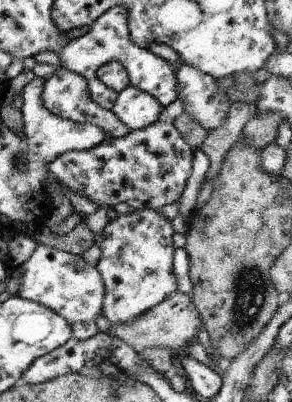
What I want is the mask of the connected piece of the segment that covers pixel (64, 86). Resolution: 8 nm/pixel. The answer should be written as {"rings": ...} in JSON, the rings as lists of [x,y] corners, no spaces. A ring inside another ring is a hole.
{"rings":[[[59,66],[53,76],[44,80],[44,92],[42,92],[42,102],[46,106],[46,110],[53,112],[58,117],[63,117],[77,123],[90,123],[102,128],[108,136],[120,138],[126,136],[130,132],[130,128],[118,118],[117,114],[111,110],[106,110],[102,106],[98,106],[92,98],[90,98],[89,83],[85,77],[80,76],[70,69]]]}

